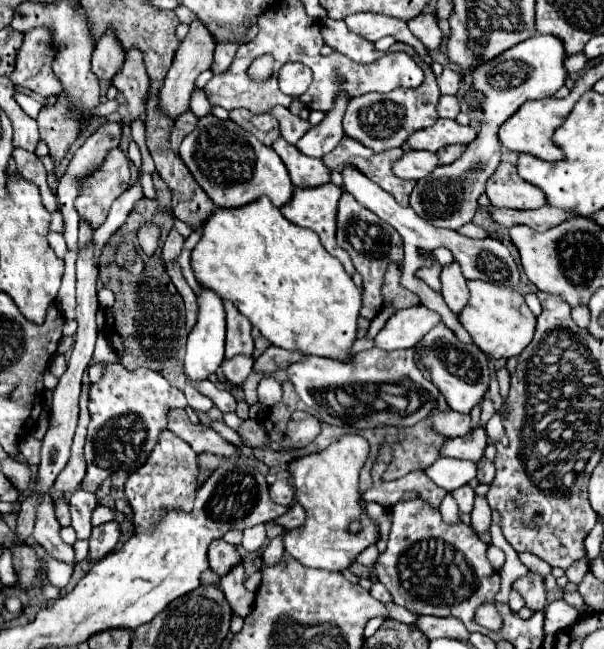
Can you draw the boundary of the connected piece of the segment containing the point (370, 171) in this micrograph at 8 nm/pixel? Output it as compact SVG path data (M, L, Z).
M346 136L336 148L322 158L322 161L328 170L340 170L340 166L344 164L356 166L358 170L368 174L380 188L388 190L400 206L408 206L410 192L416 186L416 180L398 178L392 170L392 164L400 160L402 154L404 154L402 148L374 154L360 142Z

